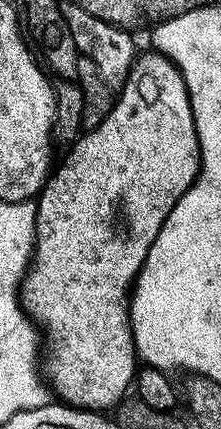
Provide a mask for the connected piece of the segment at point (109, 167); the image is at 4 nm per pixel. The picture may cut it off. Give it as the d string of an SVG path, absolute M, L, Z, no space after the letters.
M156 49L142 50L133 60L133 67L129 76L125 78L125 86L120 88L119 94L114 98L111 113L101 124L86 130L68 149L69 156L56 164L55 170L45 181L41 194L37 196L37 238L33 245L33 258L30 262L25 278L21 280L19 292L20 306L24 307L26 315L49 338L49 379L52 390L58 400L64 401L68 406L79 407L87 411L98 413L108 412L116 408L126 398L125 390L132 388L135 376L139 370L137 347L133 344L133 327L129 324L129 304L131 292L136 284L137 275L143 269L147 257L151 253L151 245L155 237L159 237L159 229L163 229L163 221L175 209L179 197L187 193L187 189L197 179L201 171L201 146L197 140L197 126L193 120L193 110L189 100L189 90L181 76L181 70L171 62L166 55Z

